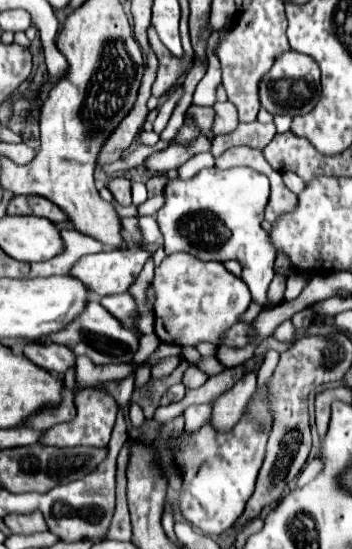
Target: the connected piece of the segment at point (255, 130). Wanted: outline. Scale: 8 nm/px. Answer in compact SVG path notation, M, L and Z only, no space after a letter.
M259 121L239 123L233 133L227 133L227 135L213 139L211 153L213 153L213 157L219 157L225 149L229 149L233 145L251 145L251 147L263 149L269 143L269 139L273 139L273 135L275 135L273 123L269 123L269 125L263 125Z

